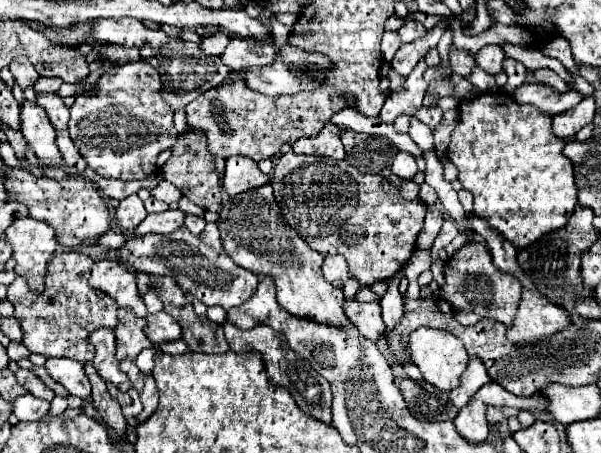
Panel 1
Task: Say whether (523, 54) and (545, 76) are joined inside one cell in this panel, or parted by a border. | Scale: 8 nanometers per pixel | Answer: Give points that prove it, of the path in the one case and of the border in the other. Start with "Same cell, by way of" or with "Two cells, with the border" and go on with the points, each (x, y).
Two cells, with the border (531, 73), (541, 68), (550, 68), (565, 83), (569, 84)

